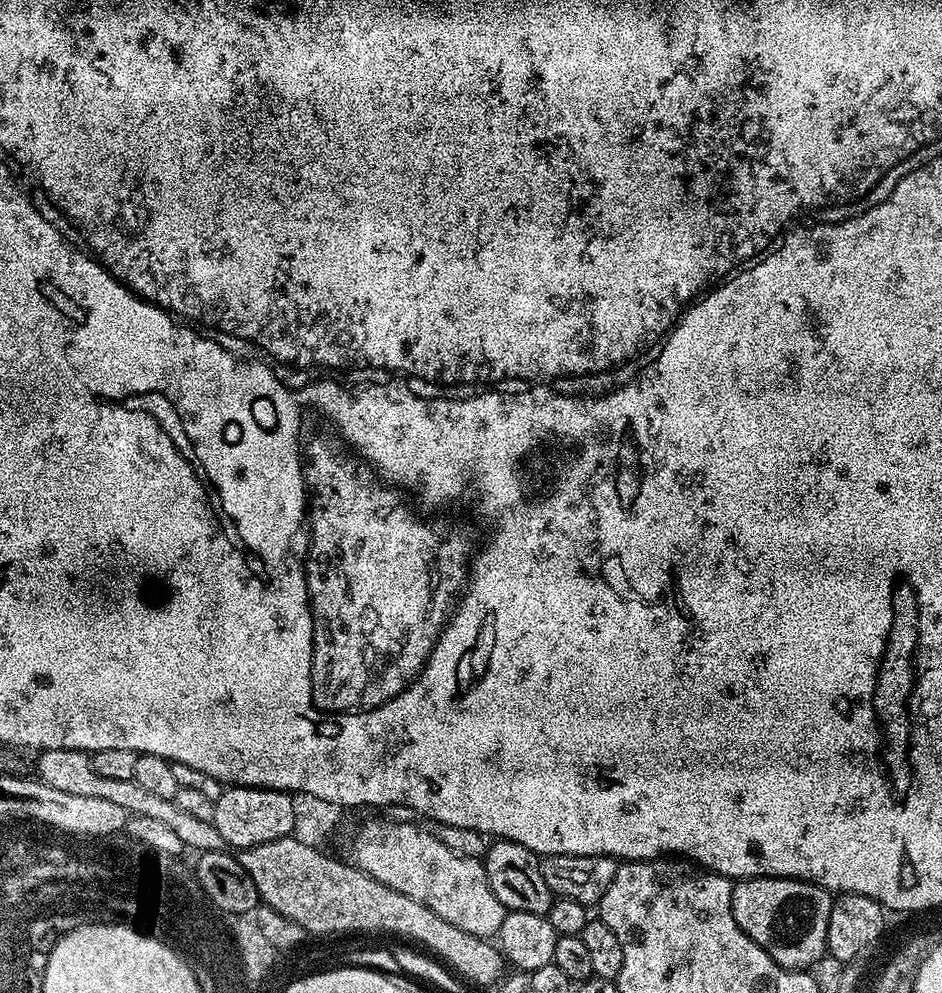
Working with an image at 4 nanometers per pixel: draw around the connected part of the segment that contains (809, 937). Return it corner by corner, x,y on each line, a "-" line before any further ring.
749,876
733,883
732,913
734,922
738,922
740,929
754,938
754,942
758,942
758,946
762,946
762,950
766,950
766,954
778,962
778,966
808,970
813,967
811,964
825,959
828,950
826,926
830,926
833,899
833,893
828,889
809,884
806,880
789,880
787,876

